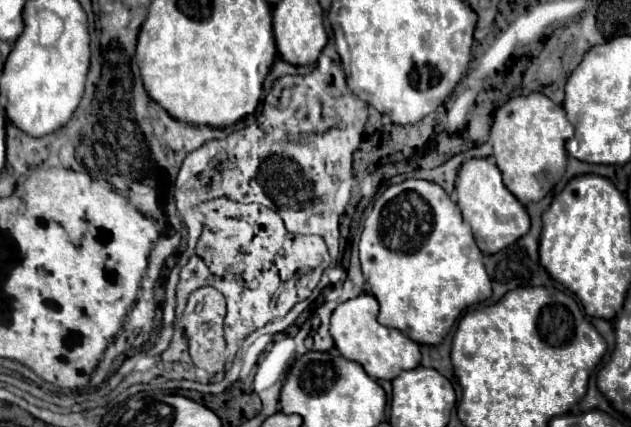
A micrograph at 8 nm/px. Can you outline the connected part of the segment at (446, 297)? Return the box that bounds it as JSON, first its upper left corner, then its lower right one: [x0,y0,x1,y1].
[360,179,492,345]

